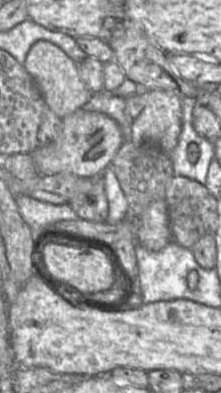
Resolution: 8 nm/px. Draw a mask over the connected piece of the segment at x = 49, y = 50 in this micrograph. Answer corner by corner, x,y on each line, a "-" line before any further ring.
35,42
27,54
24,67
34,80
48,108
60,118
81,109
93,95
81,79
78,64
52,42

